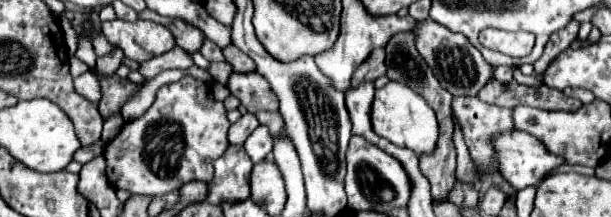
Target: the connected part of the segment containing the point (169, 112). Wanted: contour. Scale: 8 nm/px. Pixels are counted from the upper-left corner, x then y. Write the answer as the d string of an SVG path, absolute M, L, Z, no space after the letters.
M186 76L162 86L144 116L126 122L118 136L106 144L106 176L114 188L122 186L128 192L172 192L192 180L210 182L214 174L212 162L230 144L228 128L226 108L212 98L210 86Z

